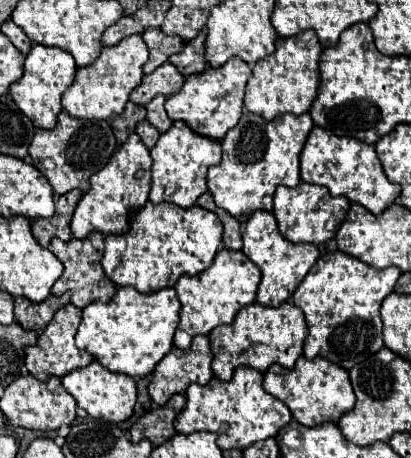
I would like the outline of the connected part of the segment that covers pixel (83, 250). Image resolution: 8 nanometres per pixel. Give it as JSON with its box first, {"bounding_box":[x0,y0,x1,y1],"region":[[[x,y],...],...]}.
{"bounding_box":[49,234,117,308],"region":[[[91,234],[89,238],[85,238],[85,240],[75,240],[75,238],[71,238],[71,240],[67,240],[67,242],[63,242],[63,240],[59,240],[59,238],[53,238],[51,240],[51,246],[49,246],[49,250],[63,262],[63,266],[65,266],[65,272],[63,272],[63,276],[53,284],[53,288],[51,288],[51,292],[53,292],[53,296],[61,296],[63,292],[71,292],[71,302],[77,306],[77,308],[85,308],[87,304],[91,304],[91,302],[109,302],[113,296],[115,296],[115,292],[117,292],[117,288],[109,282],[109,280],[105,280],[105,274],[103,274],[103,268],[101,268],[101,256],[103,256],[103,250],[105,250],[105,238],[101,236],[101,234]]]}

